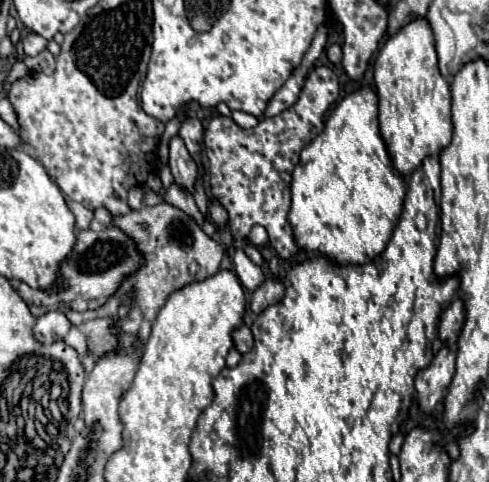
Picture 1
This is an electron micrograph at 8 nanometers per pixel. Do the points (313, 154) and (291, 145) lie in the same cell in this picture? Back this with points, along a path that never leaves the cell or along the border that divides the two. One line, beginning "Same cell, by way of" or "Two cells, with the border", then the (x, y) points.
Two cells, with the border (292, 175), (296, 163), (299, 162), (299, 154), (303, 151), (303, 148), (307, 147), (320, 134), (320, 131), (323, 131), (323, 129)

